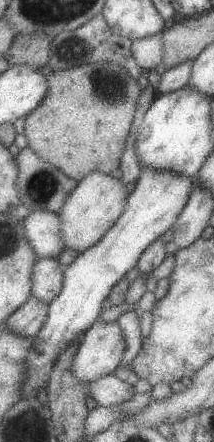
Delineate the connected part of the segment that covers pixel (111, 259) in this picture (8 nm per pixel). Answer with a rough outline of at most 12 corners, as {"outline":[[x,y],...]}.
{"outline":[[139,169],[114,225],[64,267],[25,359],[46,387],[112,286],[171,229],[193,180]]}

